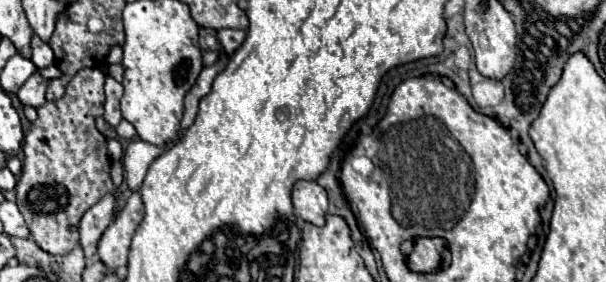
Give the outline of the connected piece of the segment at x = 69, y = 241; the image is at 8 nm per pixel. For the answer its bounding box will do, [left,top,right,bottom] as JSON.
[16,68,116,254]

